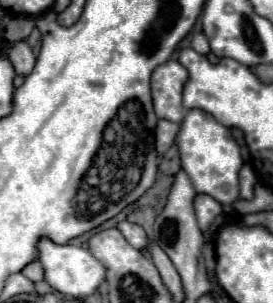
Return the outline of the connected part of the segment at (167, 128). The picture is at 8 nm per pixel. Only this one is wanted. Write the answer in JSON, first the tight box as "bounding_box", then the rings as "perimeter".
{"bounding_box":[155,119,179,155],"perimeter":[[[161,119],[157,123],[157,131],[155,131],[155,149],[157,149],[157,153],[163,155],[173,145],[177,133],[179,133],[179,125],[177,123]]]}

